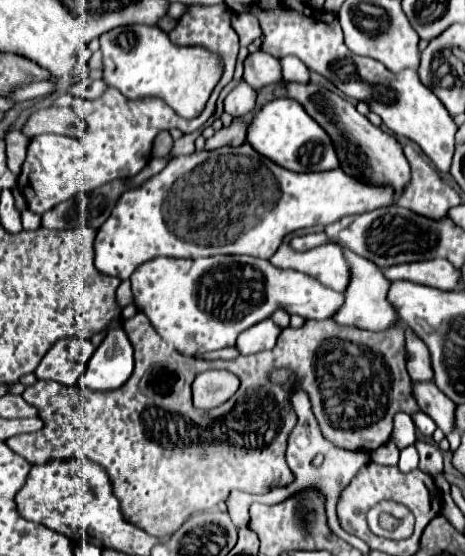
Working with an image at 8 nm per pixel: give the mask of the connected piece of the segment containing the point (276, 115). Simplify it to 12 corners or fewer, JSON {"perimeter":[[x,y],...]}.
{"perimeter":[[268,102],[248,128],[256,152],[294,172],[334,170],[328,134],[300,102]]}

